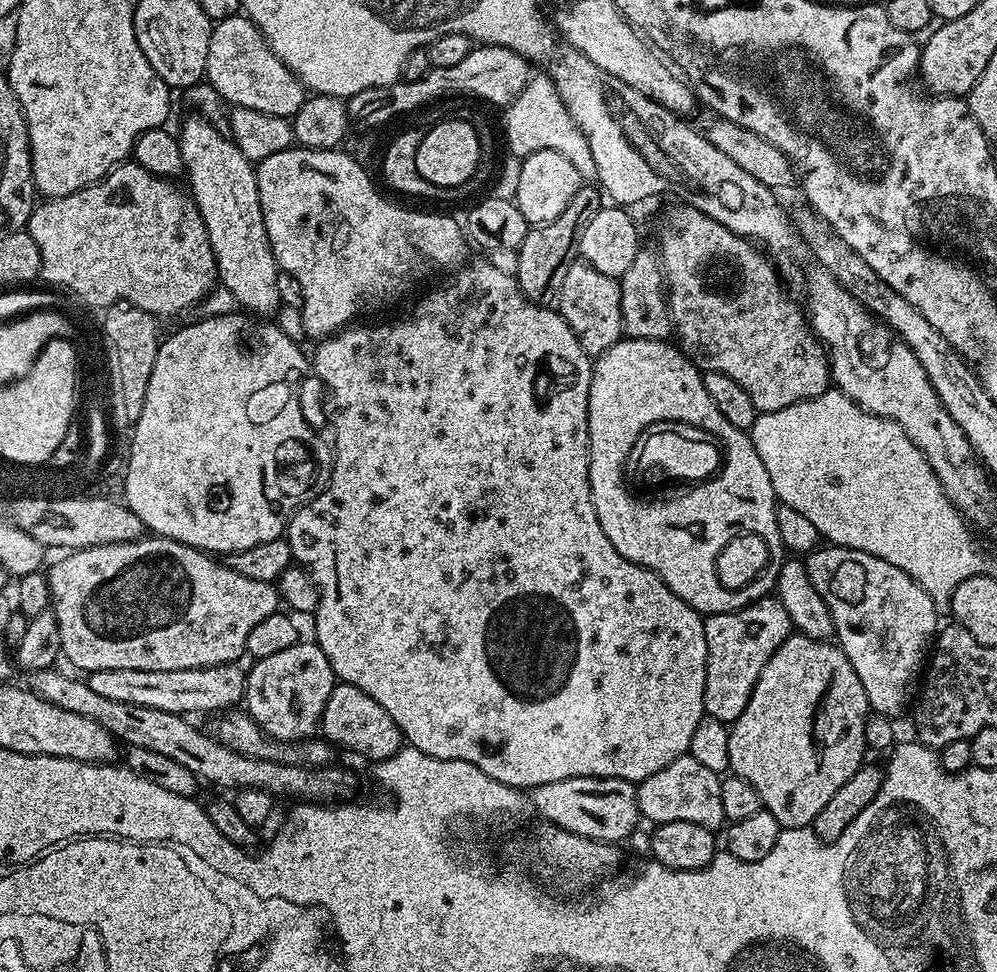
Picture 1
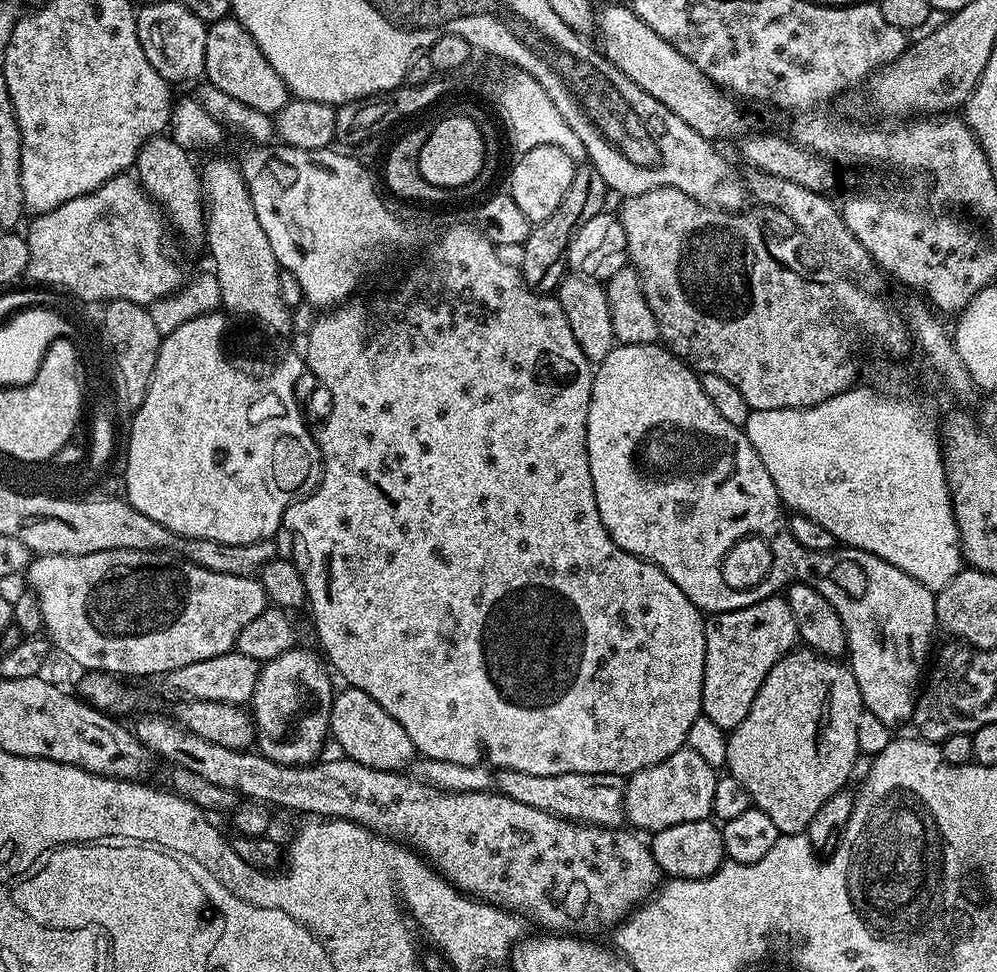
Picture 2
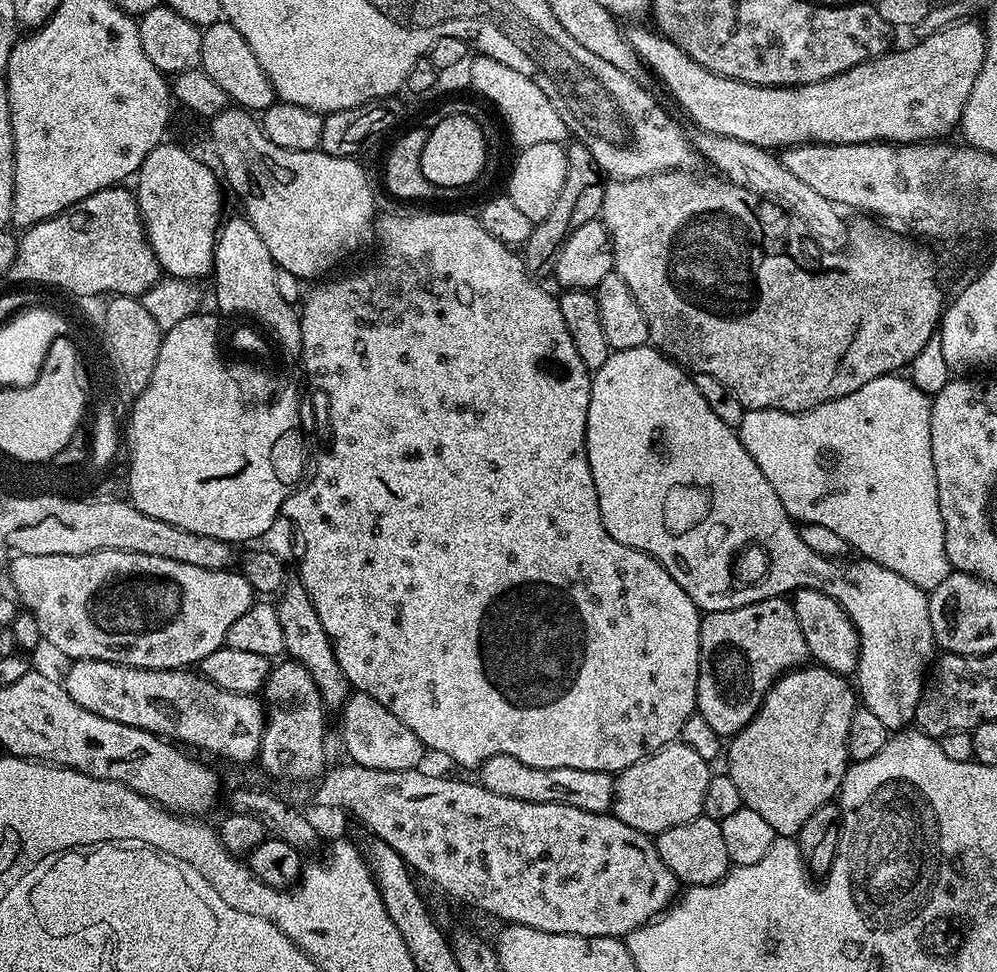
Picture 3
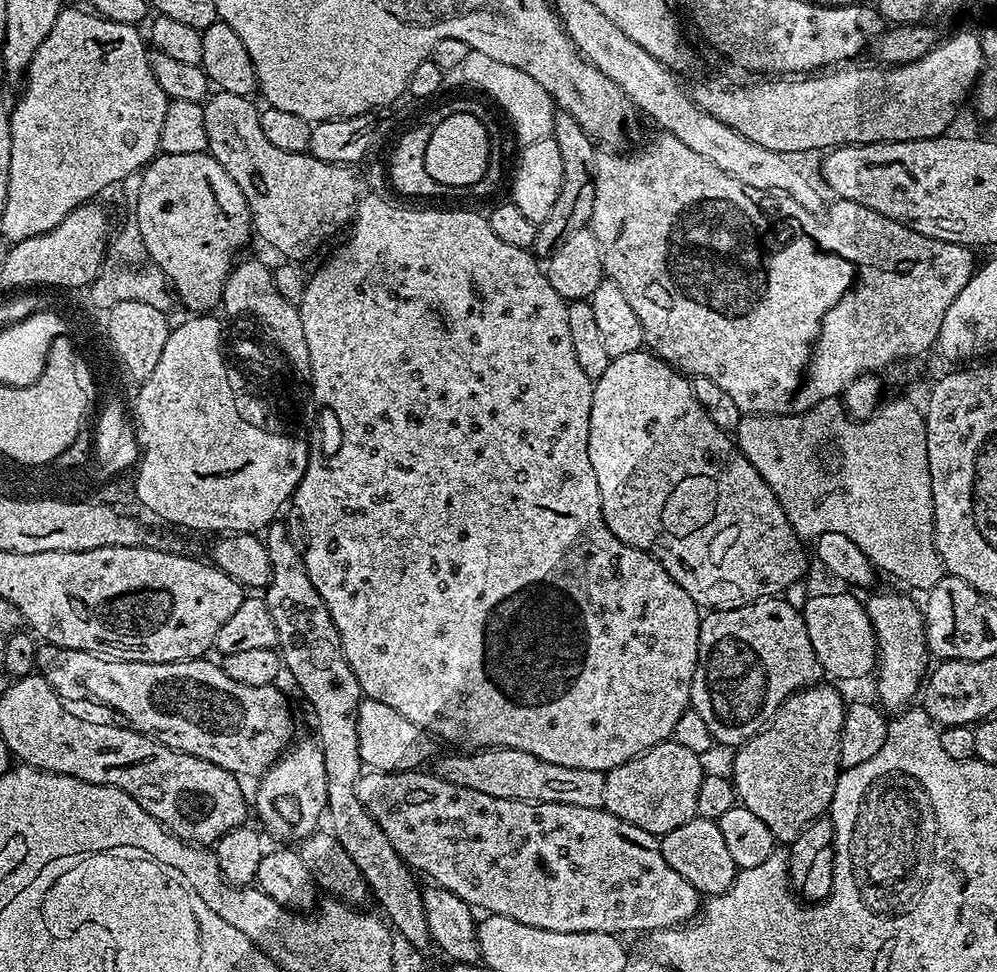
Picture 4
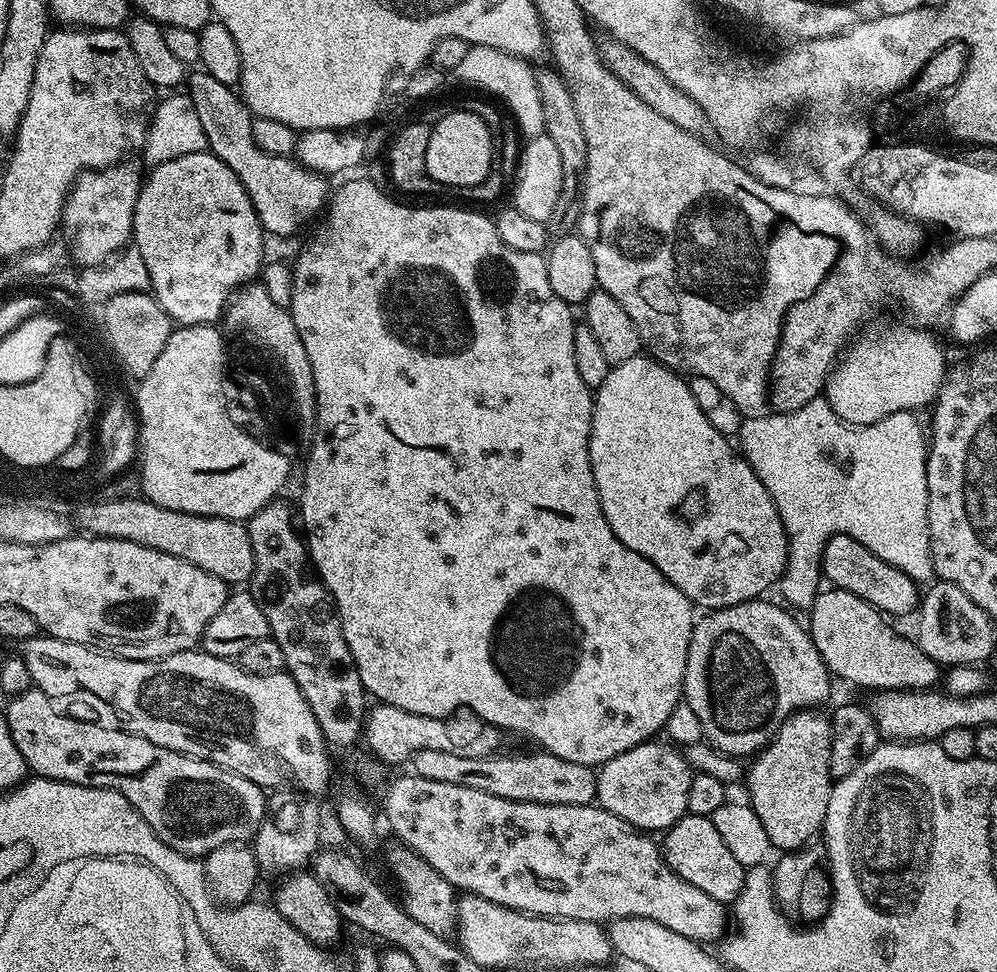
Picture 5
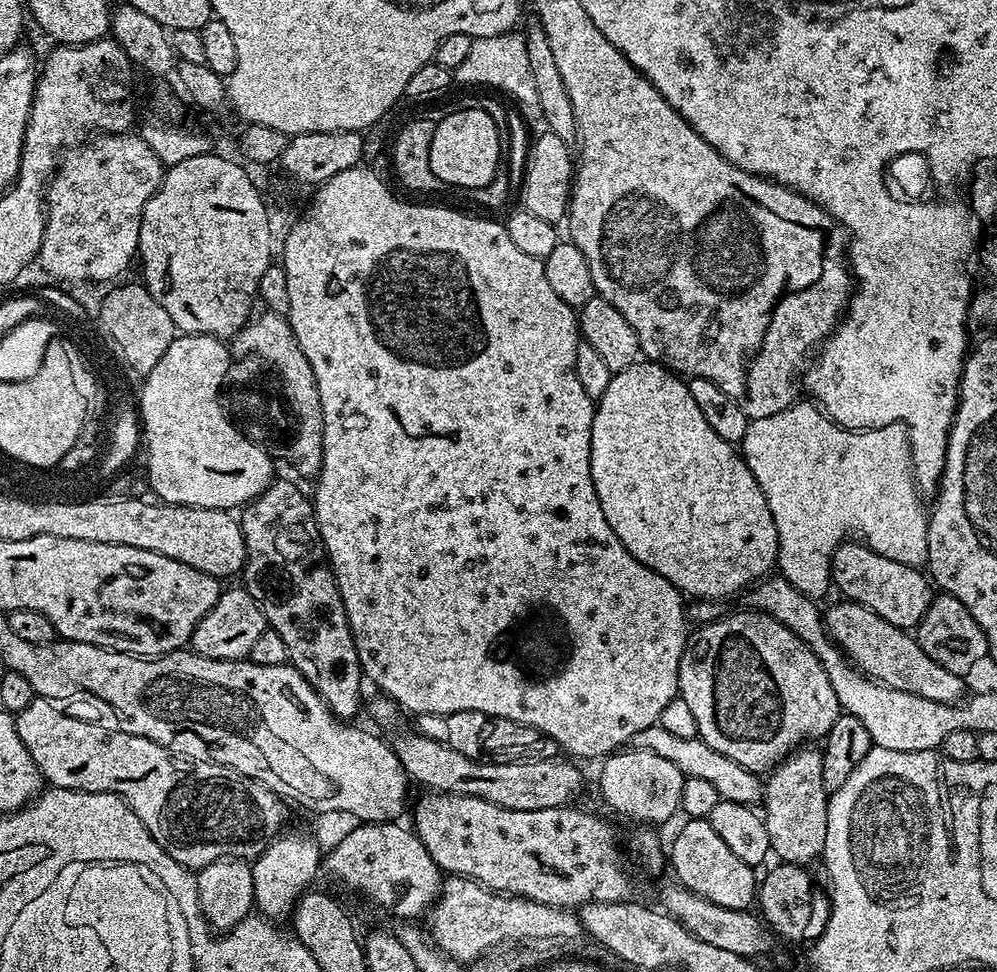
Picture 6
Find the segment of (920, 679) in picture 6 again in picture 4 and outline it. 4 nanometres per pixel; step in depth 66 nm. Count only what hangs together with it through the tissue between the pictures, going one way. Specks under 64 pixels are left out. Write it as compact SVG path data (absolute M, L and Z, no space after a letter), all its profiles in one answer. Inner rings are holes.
M820 592L802 604L802 615L806 622L806 634L810 634L810 646L814 646L814 654L820 663L821 673L825 677L836 680L860 680L863 676L871 677L878 665L876 648L876 632L868 617L868 609L852 596L844 592Z

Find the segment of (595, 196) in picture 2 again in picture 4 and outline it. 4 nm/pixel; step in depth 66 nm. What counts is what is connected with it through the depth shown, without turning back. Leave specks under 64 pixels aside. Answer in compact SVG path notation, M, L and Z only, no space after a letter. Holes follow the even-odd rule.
M557 111L552 127L552 140L558 142L558 151L562 154L562 190L558 190L558 199L550 214L538 225L534 252L537 257L547 258L552 251L570 234L589 227L594 210L594 182L596 181L597 145L592 137L574 122L574 118L564 112Z

